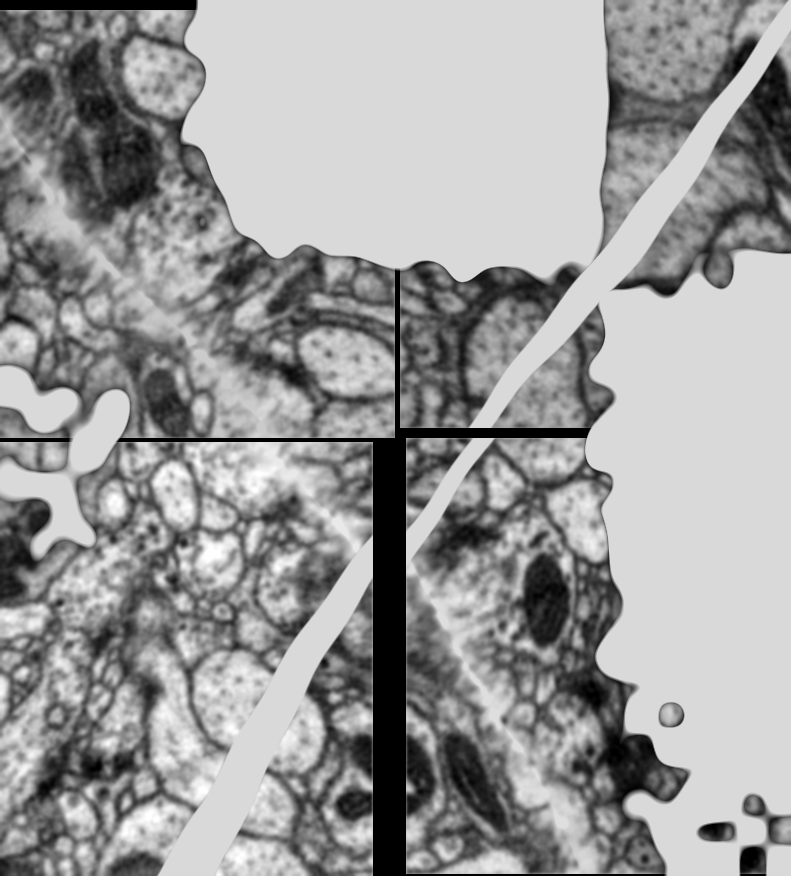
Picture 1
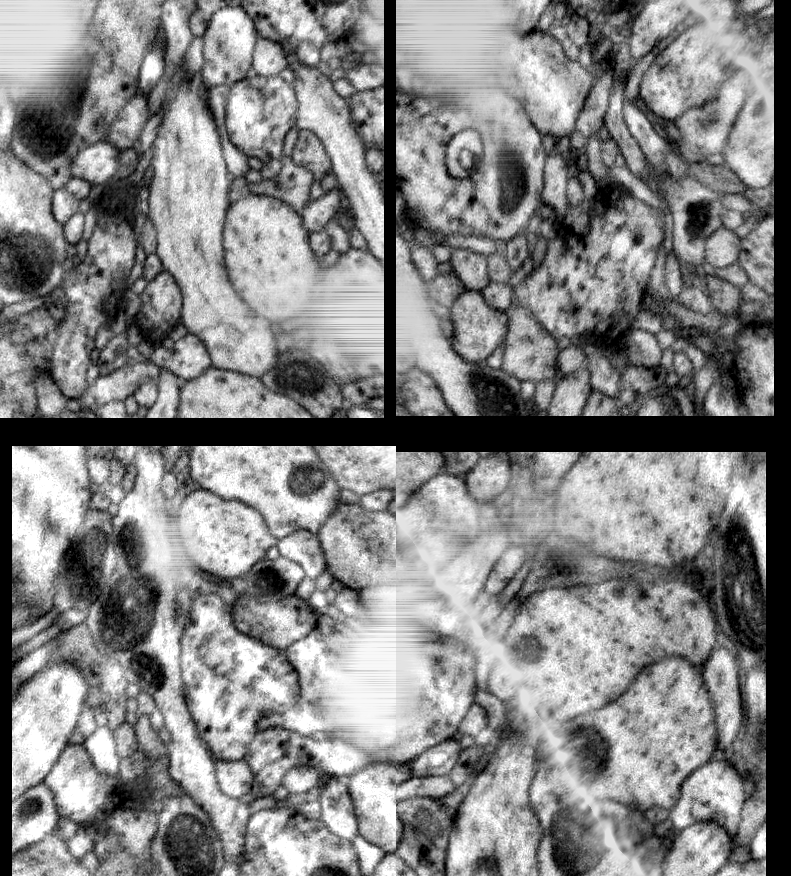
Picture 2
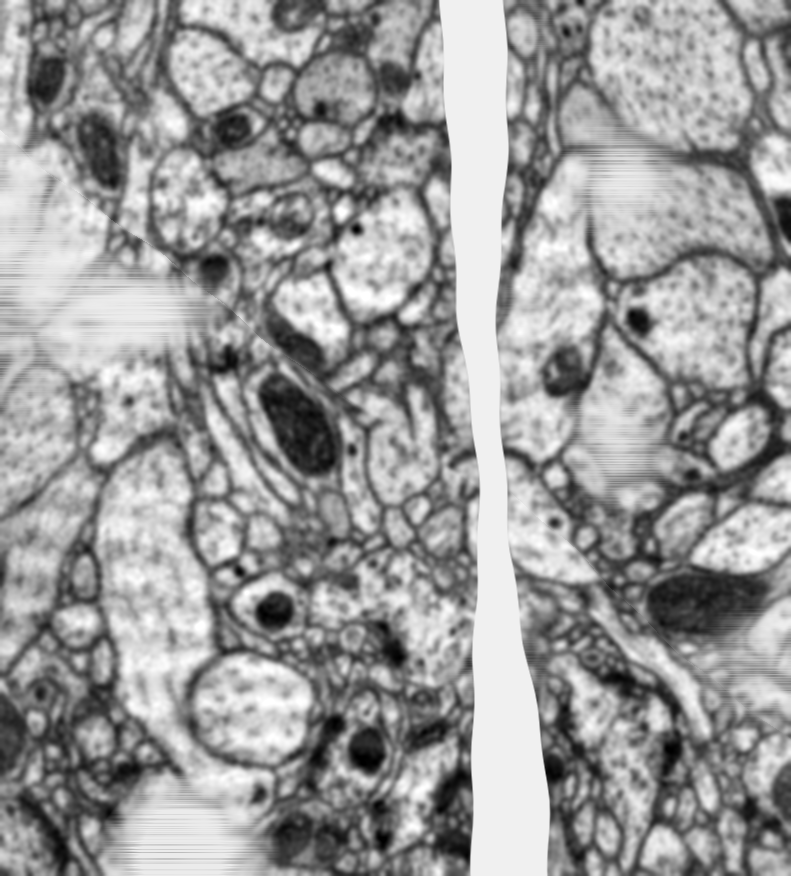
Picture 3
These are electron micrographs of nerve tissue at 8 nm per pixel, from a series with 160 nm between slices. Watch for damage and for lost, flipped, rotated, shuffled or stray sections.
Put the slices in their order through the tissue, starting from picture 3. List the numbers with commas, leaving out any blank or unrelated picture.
3, 2, 1

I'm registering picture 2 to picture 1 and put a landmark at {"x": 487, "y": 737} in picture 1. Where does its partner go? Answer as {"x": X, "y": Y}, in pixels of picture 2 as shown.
{"x": 441, "y": 295}

